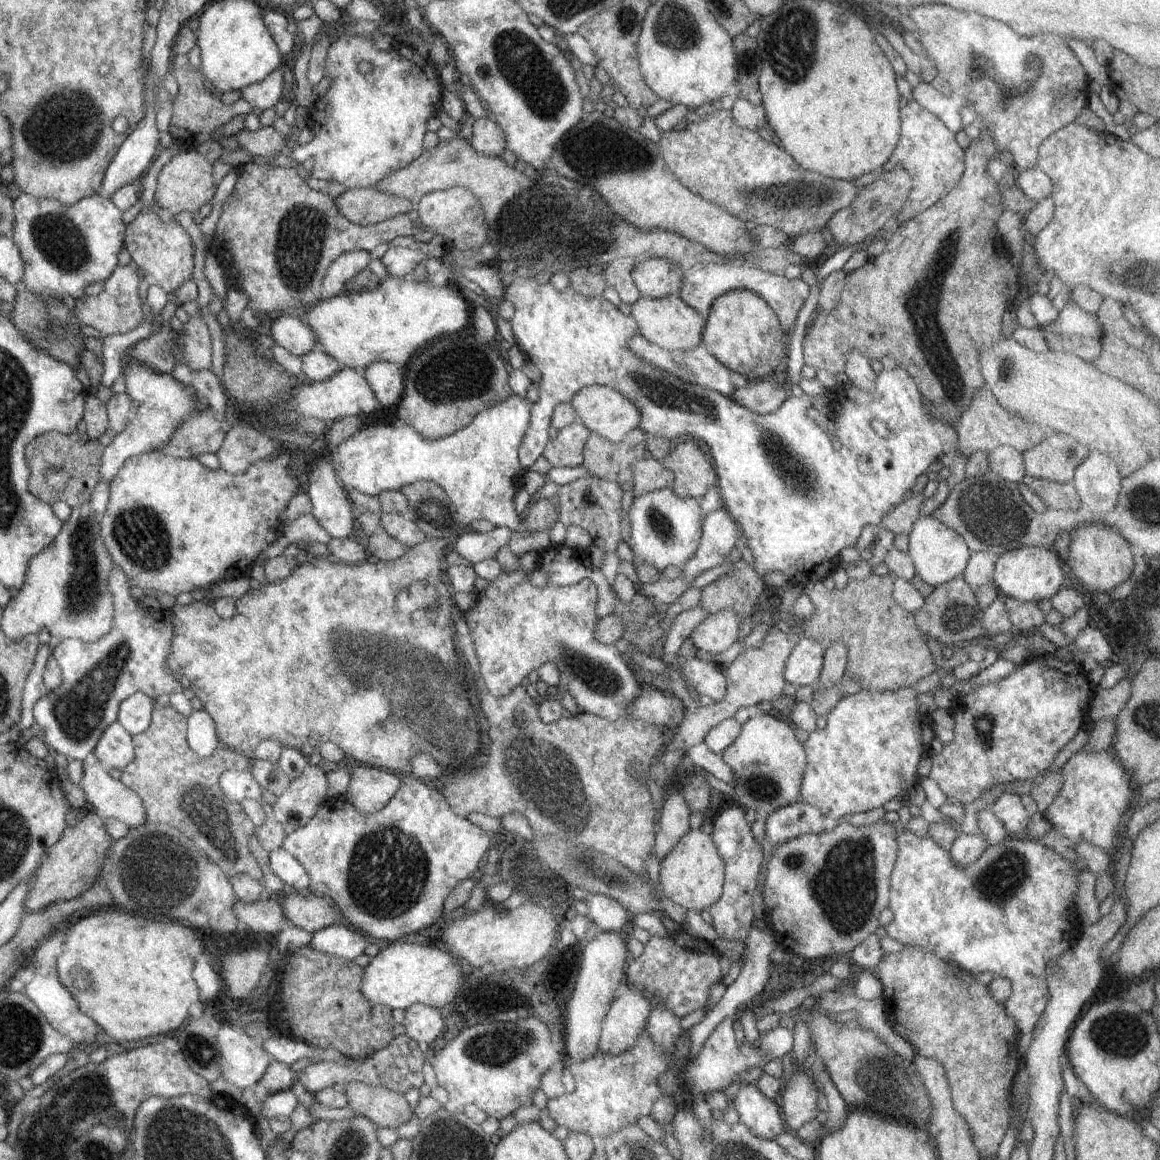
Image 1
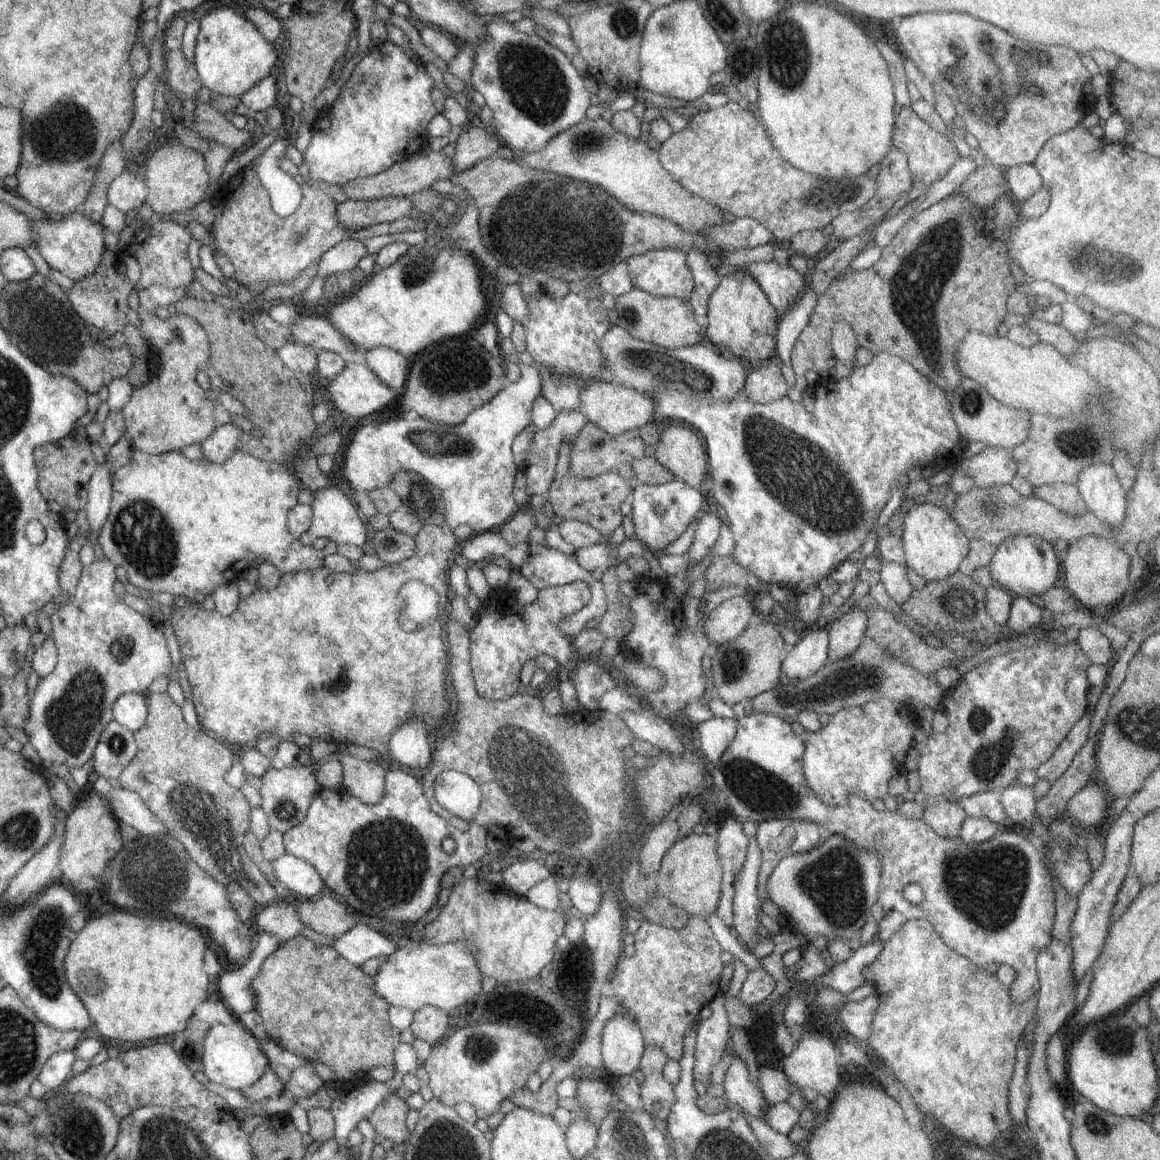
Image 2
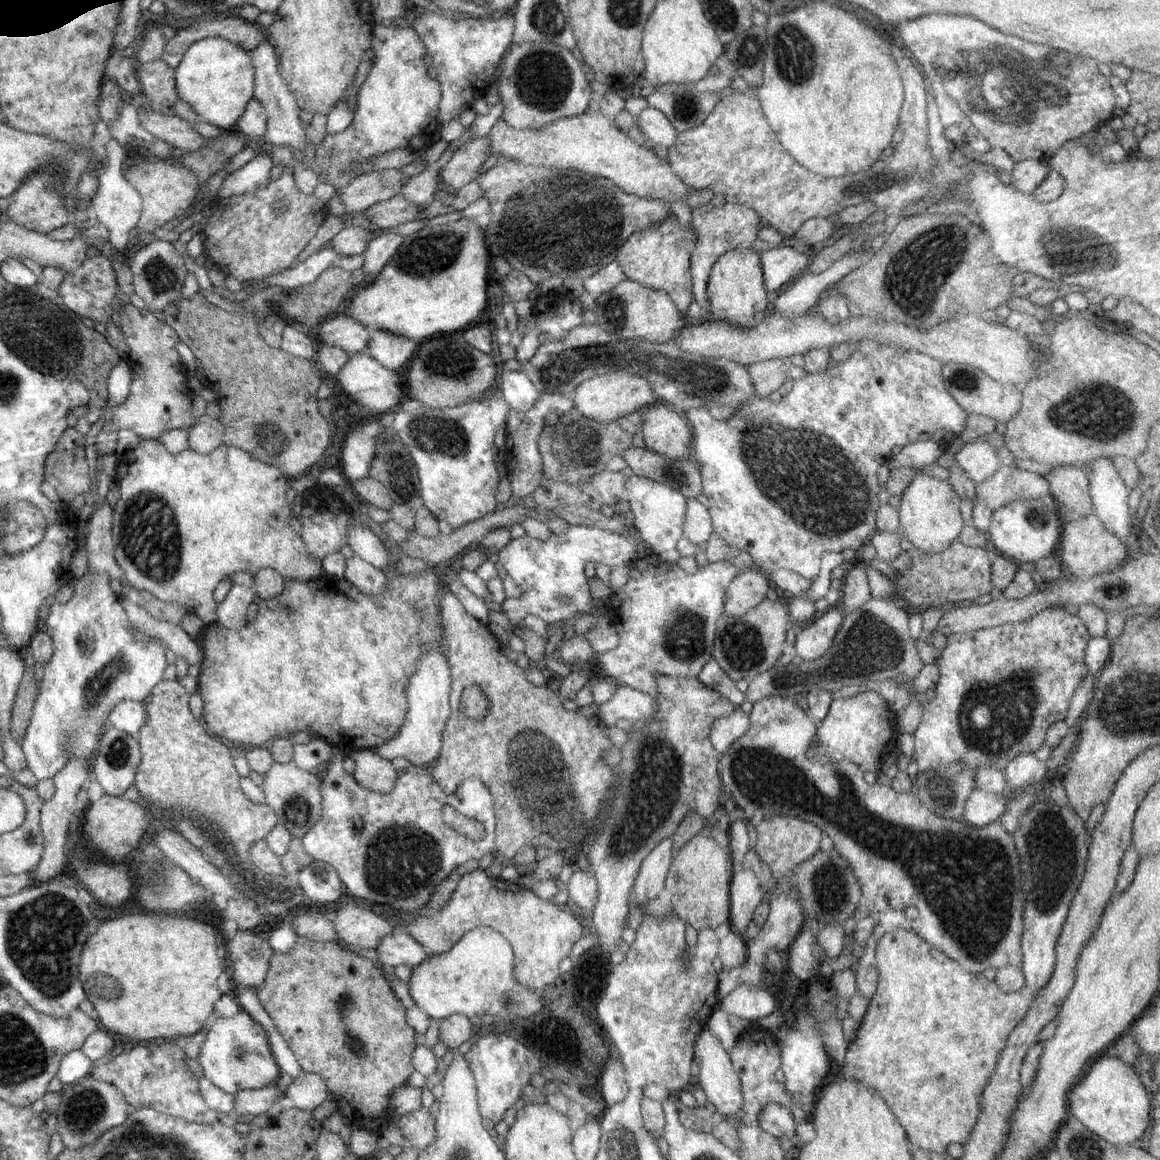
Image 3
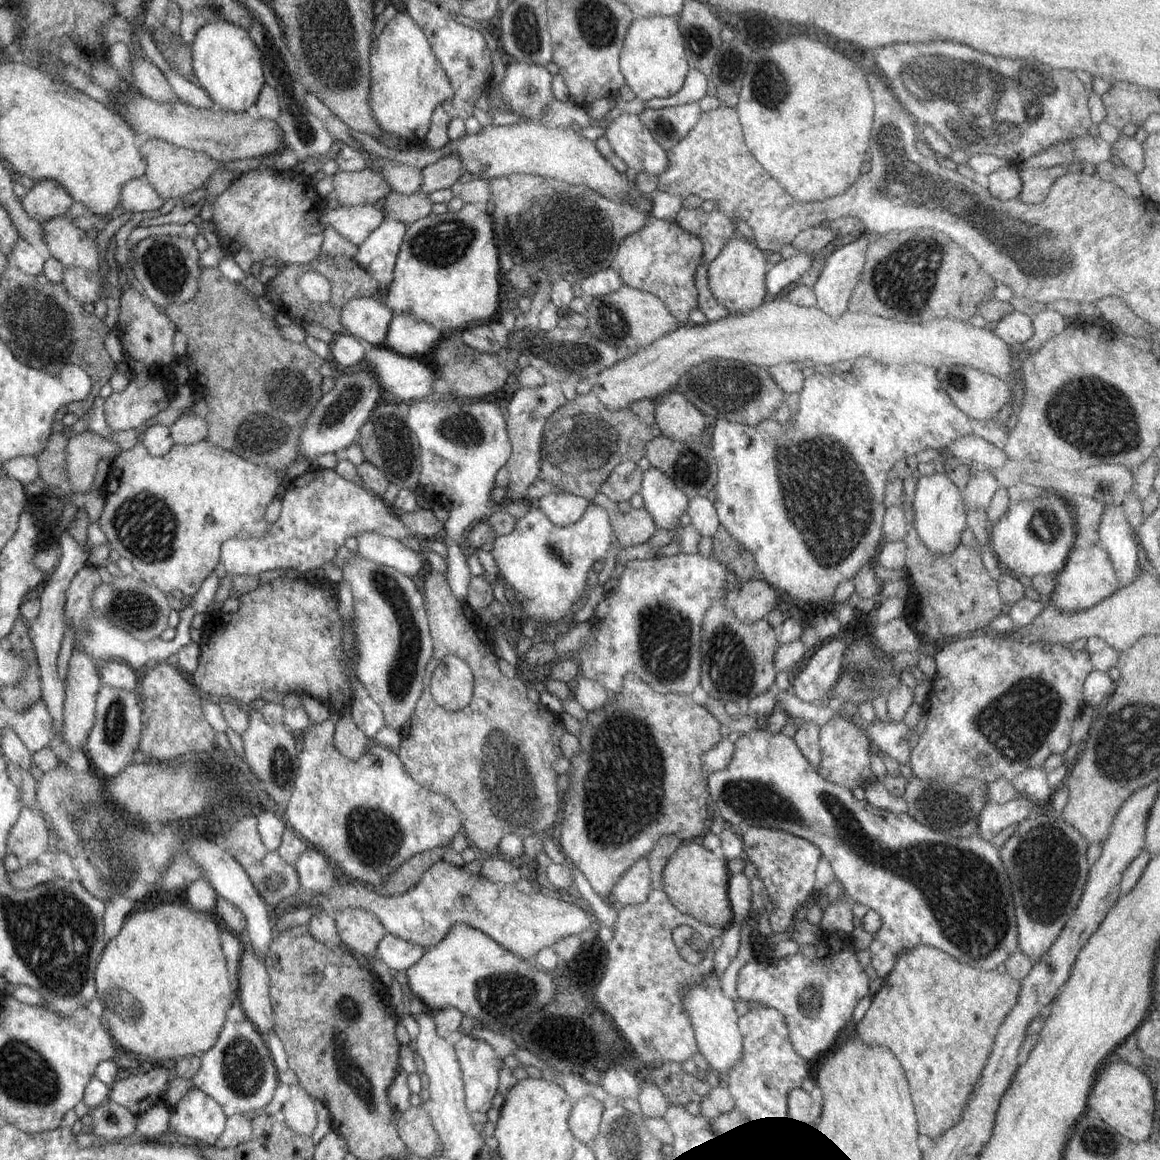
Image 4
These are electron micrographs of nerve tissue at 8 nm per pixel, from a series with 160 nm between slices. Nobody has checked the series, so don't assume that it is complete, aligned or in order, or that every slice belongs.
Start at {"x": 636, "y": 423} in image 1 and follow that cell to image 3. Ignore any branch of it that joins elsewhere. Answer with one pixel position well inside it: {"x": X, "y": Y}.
{"x": 605, "y": 399}

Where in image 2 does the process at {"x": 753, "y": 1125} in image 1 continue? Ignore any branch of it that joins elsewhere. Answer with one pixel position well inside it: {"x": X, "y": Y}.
{"x": 739, "y": 1089}

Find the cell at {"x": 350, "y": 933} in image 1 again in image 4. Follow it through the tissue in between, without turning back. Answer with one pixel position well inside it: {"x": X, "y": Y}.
{"x": 397, "y": 954}

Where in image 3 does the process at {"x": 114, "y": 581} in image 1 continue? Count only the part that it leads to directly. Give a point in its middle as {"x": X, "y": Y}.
{"x": 95, "y": 664}

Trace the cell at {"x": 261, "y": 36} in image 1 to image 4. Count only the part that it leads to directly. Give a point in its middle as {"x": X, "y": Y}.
{"x": 229, "y": 64}

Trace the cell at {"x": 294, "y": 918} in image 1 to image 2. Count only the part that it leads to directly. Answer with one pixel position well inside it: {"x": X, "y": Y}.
{"x": 330, "y": 919}

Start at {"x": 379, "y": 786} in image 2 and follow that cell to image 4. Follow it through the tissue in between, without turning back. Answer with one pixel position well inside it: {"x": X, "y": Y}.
{"x": 348, "y": 736}

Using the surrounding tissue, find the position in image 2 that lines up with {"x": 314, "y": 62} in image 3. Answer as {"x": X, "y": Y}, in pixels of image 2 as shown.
{"x": 312, "y": 52}

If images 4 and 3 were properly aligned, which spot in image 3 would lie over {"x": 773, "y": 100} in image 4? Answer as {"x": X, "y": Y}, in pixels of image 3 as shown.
{"x": 798, "y": 77}

